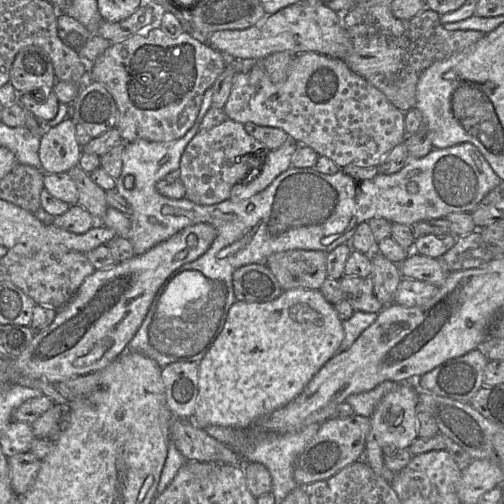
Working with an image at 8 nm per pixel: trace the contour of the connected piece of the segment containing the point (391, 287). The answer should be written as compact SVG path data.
M376 248L371 253L371 261L375 296L384 307L395 303L395 295L403 279L399 266L377 252Z

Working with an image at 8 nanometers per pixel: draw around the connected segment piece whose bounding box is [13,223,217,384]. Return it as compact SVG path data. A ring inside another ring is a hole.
M198 223L182 229L142 255L108 269L95 270L84 280L70 301L57 310L53 322L44 331L34 335L27 348L17 358L13 358L13 373L58 384L77 376L100 372L127 350L155 295L169 277L183 265L202 256L212 245L216 235L216 229L212 225Z

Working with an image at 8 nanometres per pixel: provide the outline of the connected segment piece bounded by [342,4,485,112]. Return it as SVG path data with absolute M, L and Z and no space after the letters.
M389 4L354 6L342 15L342 19L352 43L352 51L343 59L344 62L402 112L415 106L417 83L430 66L466 50L485 35L477 30L446 30L440 21L440 15L427 7L411 19L400 20L394 17Z

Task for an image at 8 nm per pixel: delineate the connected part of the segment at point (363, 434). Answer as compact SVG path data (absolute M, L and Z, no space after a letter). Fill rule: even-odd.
M352 415L347 418L330 418L320 424L316 435L307 443L294 464L294 479L298 486L326 480L343 468L363 459L370 418Z

